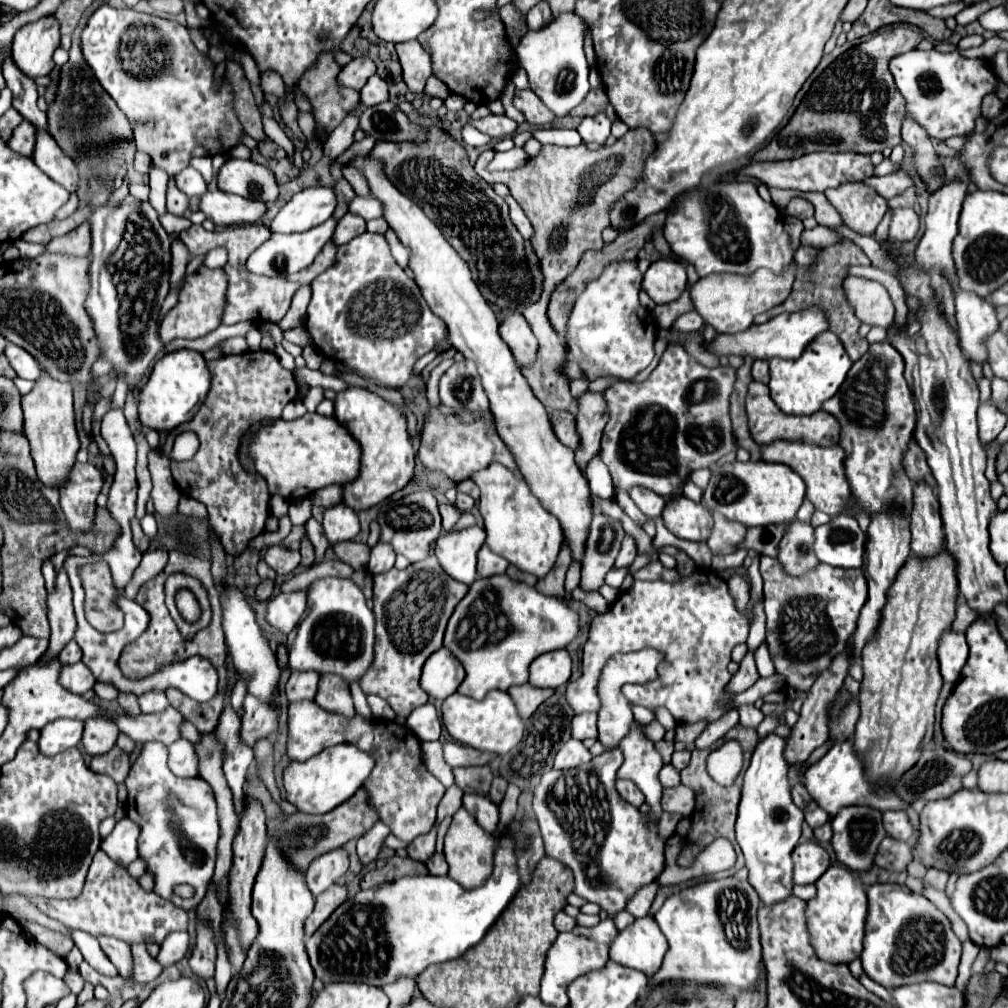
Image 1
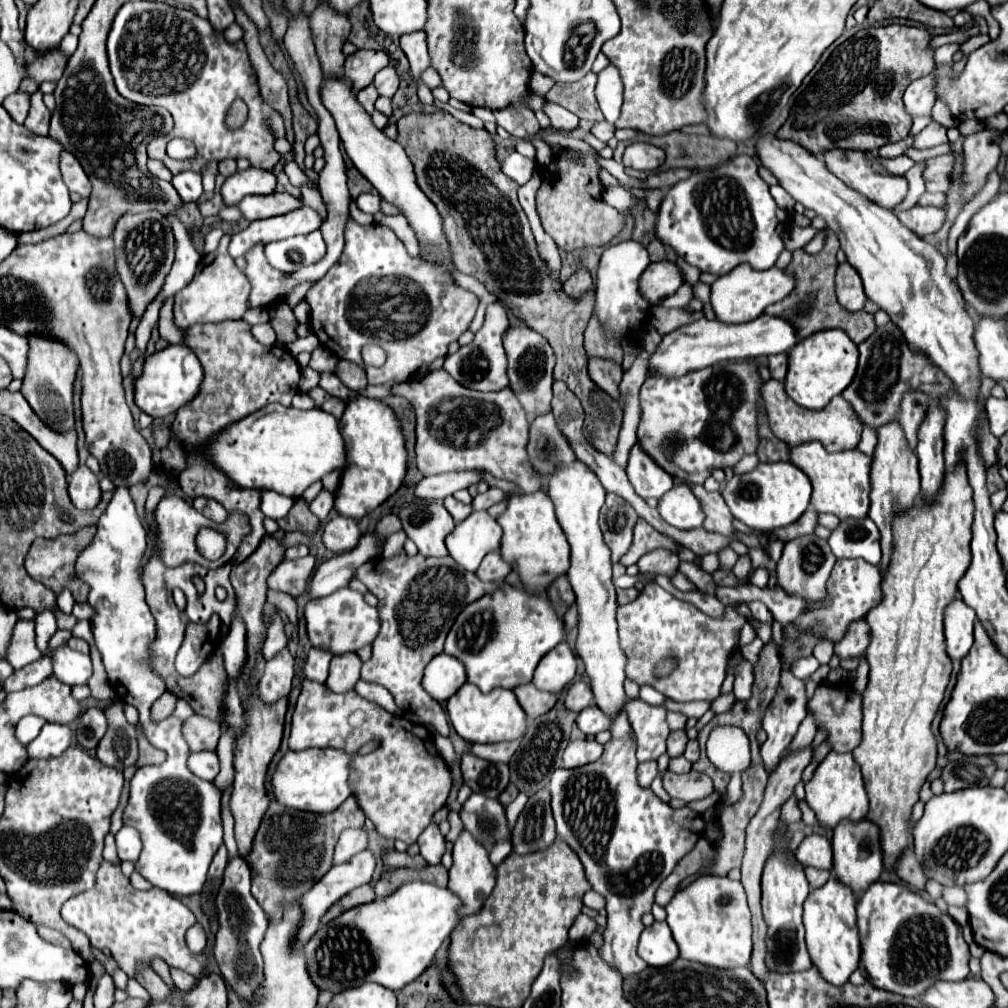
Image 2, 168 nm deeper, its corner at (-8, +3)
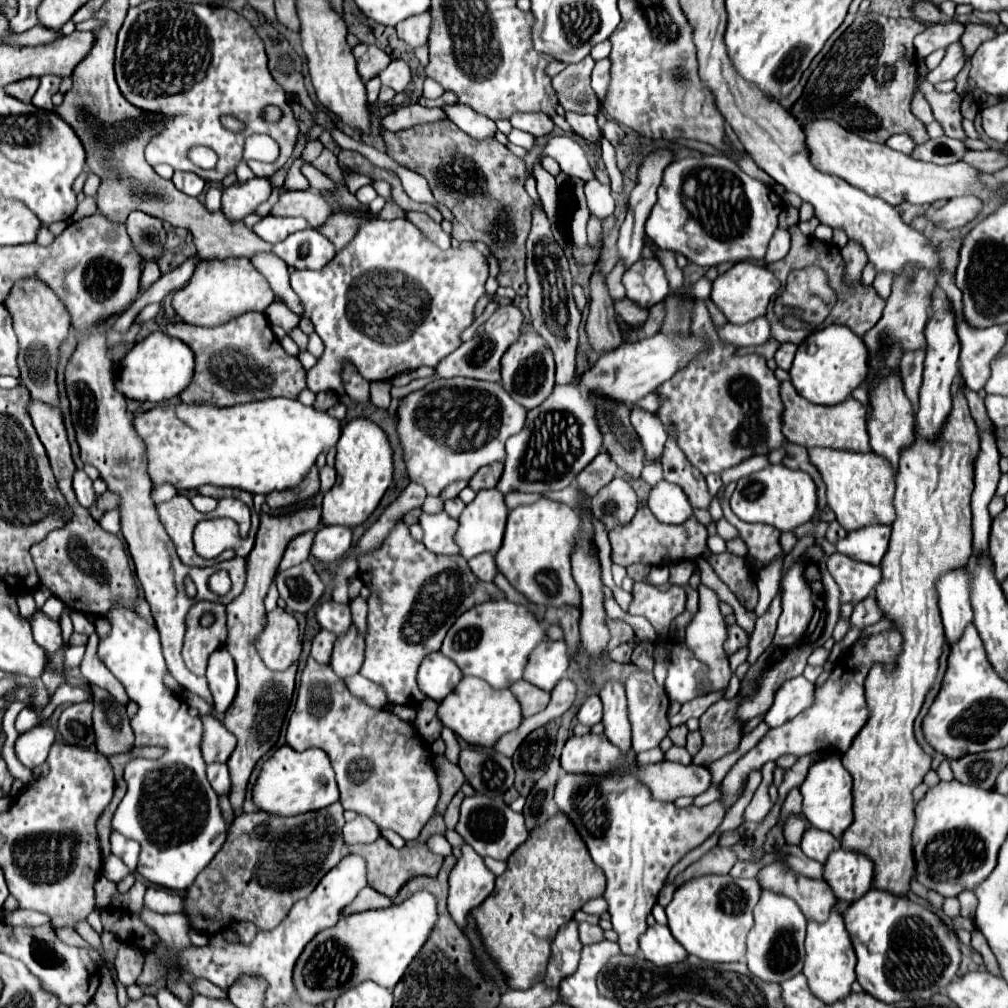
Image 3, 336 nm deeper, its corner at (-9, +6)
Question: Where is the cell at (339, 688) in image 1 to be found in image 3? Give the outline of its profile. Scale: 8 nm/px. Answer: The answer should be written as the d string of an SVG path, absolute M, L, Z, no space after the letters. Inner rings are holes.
M351 624L351 628L337 638L329 664L339 678L357 674L363 664L363 652L365 652L365 636L359 632L355 624Z

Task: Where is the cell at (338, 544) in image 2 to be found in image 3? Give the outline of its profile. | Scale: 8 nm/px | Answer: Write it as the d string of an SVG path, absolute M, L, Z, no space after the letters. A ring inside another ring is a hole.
M325 526L315 534L311 556L319 562L331 564L345 556L351 546L351 530L345 526Z

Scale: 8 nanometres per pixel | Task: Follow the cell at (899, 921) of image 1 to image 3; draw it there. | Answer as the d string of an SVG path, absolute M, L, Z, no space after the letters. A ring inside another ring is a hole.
M869 890L861 900L853 902L843 912L843 920L853 942L853 950L857 954L857 982L877 1000L893 1004L899 1000L931 998L957 976L957 968L961 962L959 940L951 936L937 914L911 902L907 896L893 896L889 892Z

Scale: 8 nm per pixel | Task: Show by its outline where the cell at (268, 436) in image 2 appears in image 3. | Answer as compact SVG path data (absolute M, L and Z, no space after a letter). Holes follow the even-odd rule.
M267 398L223 408L213 404L161 402L155 408L137 414L133 426L145 444L147 474L153 486L173 484L177 490L197 490L203 484L213 484L223 488L241 488L251 494L269 494L273 490L297 486L317 460L319 452L335 446L341 436L341 424L335 418L291 398Z

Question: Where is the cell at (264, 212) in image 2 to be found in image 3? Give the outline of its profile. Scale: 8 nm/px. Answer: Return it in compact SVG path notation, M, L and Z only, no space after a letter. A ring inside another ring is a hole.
M283 192L279 202L273 206L275 216L303 216L311 228L321 228L333 212L331 204L321 196L321 192Z

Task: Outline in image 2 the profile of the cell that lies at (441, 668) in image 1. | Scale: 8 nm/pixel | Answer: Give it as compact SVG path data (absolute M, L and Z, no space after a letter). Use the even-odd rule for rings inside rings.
M440 653L432 663L428 663L422 683L436 701L446 701L466 683L464 665L460 659Z

